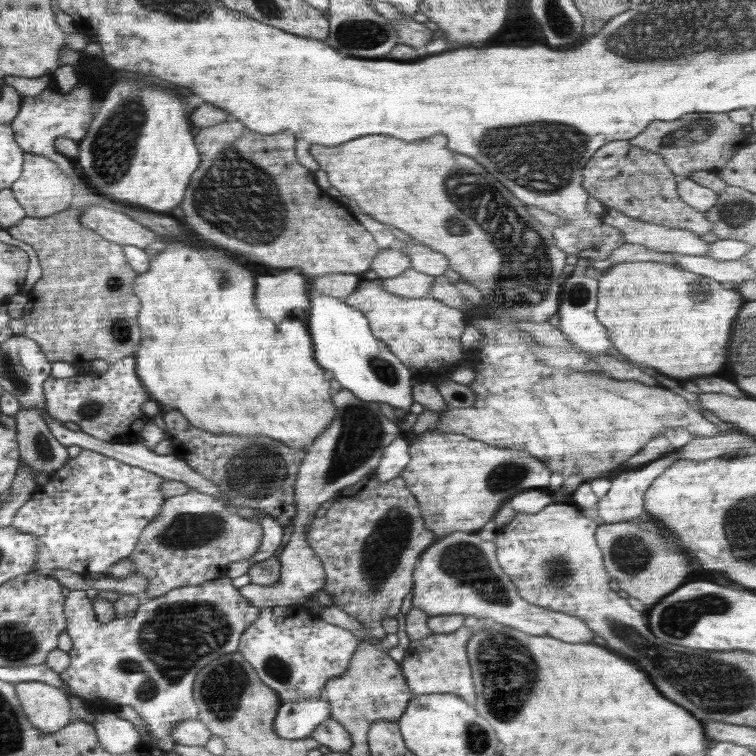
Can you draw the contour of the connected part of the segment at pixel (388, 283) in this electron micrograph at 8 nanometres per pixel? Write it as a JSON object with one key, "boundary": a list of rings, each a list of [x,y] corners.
{"boundary":[[[412,268],[406,269],[398,276],[382,278],[379,281],[392,294],[404,298],[424,298],[435,281],[435,276],[418,272]]]}

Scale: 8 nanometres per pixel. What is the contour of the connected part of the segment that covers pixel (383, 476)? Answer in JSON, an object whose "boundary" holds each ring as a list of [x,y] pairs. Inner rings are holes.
{"boundary":[[[404,434],[398,435],[384,450],[381,461],[373,471],[380,482],[397,477],[409,463],[409,440]]]}

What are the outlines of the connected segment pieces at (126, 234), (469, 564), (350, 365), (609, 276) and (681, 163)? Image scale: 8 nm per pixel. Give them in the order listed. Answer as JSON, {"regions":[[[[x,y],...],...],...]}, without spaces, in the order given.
{"regions":[[[[86,206],[79,221],[102,238],[122,246],[132,245],[144,249],[160,239],[158,233],[142,226],[127,214],[105,206]]],[[[456,531],[435,540],[421,554],[413,579],[412,607],[426,611],[429,617],[462,614],[484,618],[526,634],[547,635],[569,644],[591,643],[595,638],[580,618],[524,600],[498,564],[496,540],[482,540],[477,532]]],[[[311,291],[309,322],[307,324],[314,360],[325,370],[334,373],[337,387],[351,390],[360,400],[382,404],[389,402],[401,415],[414,404],[412,387],[417,380],[407,366],[389,351],[388,345],[378,340],[371,331],[364,313],[339,298]]],[[[620,262],[606,269],[597,279],[595,315],[602,326],[606,326],[614,348],[628,360],[652,366],[666,376],[692,378],[714,374],[724,364],[730,328],[743,303],[736,288],[724,289],[710,277],[686,272],[668,263]]],[[[688,113],[673,121],[651,122],[629,144],[658,154],[666,167],[681,179],[698,171],[722,171],[738,149],[748,144],[749,138],[742,130],[743,126],[731,121],[727,113]]]]}

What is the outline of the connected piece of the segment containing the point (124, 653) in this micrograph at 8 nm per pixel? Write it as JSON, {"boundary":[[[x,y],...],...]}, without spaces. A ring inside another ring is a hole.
{"boundary":[[[228,576],[196,586],[178,587],[140,604],[132,618],[116,618],[108,624],[98,622],[93,603],[86,596],[85,590],[71,590],[65,598],[63,611],[67,626],[64,631],[73,646],[67,652],[70,666],[60,673],[60,680],[70,692],[69,696],[78,697],[84,703],[101,697],[111,704],[132,706],[154,736],[150,746],[172,752],[176,741],[168,732],[186,719],[196,719],[199,713],[193,695],[196,674],[216,658],[236,652],[242,634],[254,624],[254,620],[258,620],[262,609],[251,606]]]}

